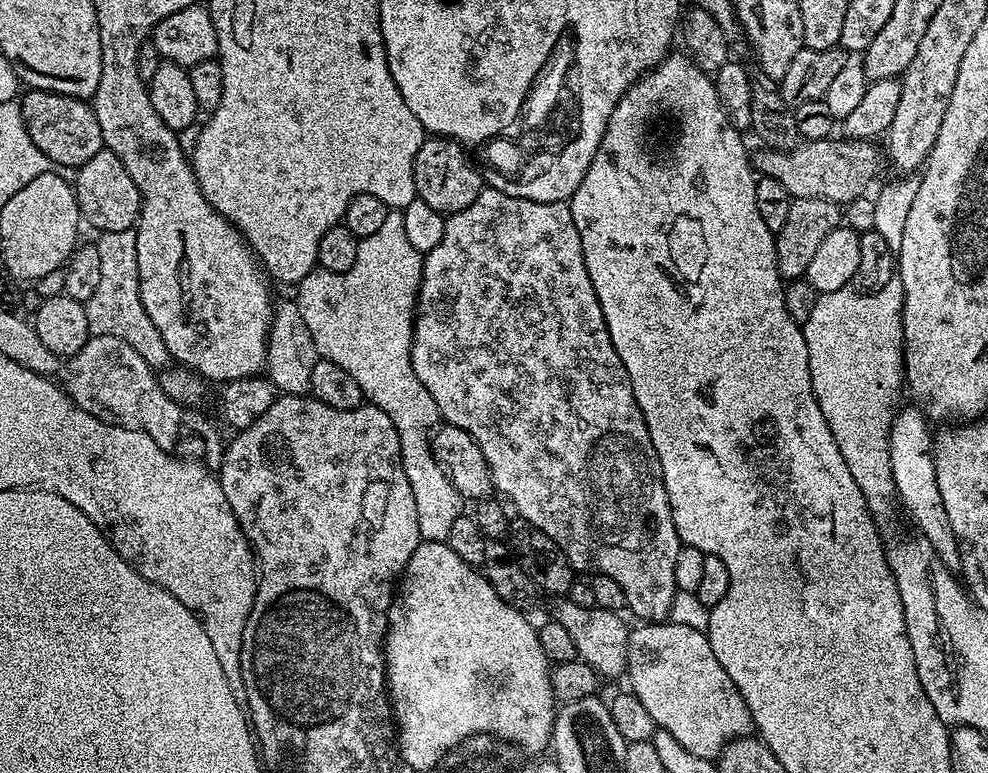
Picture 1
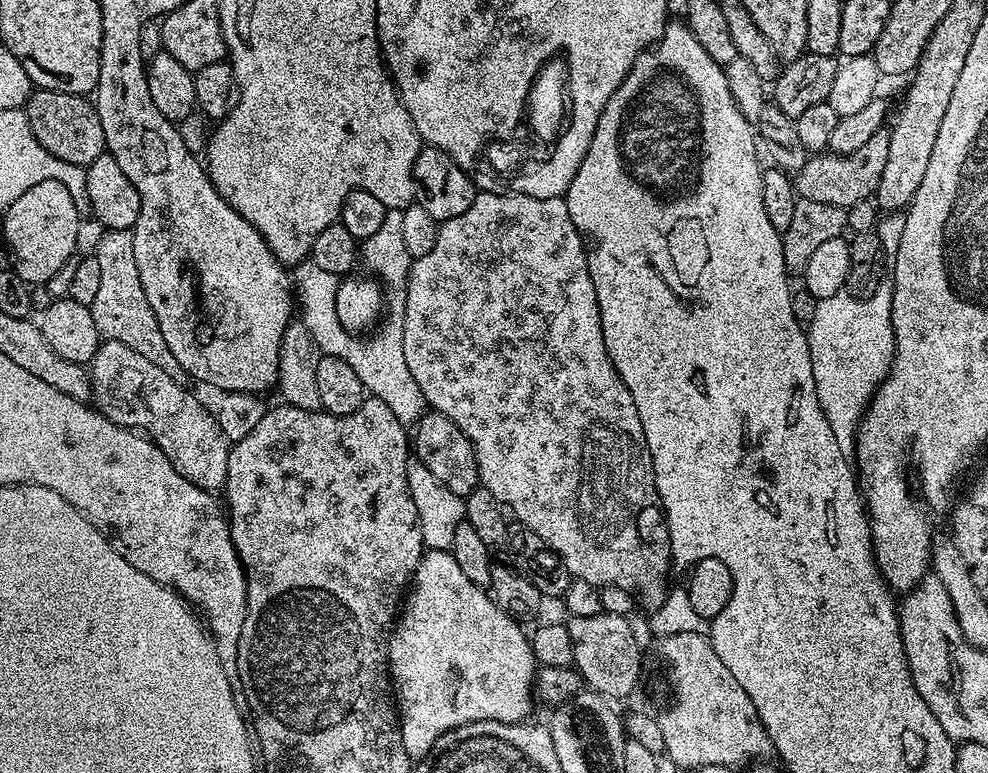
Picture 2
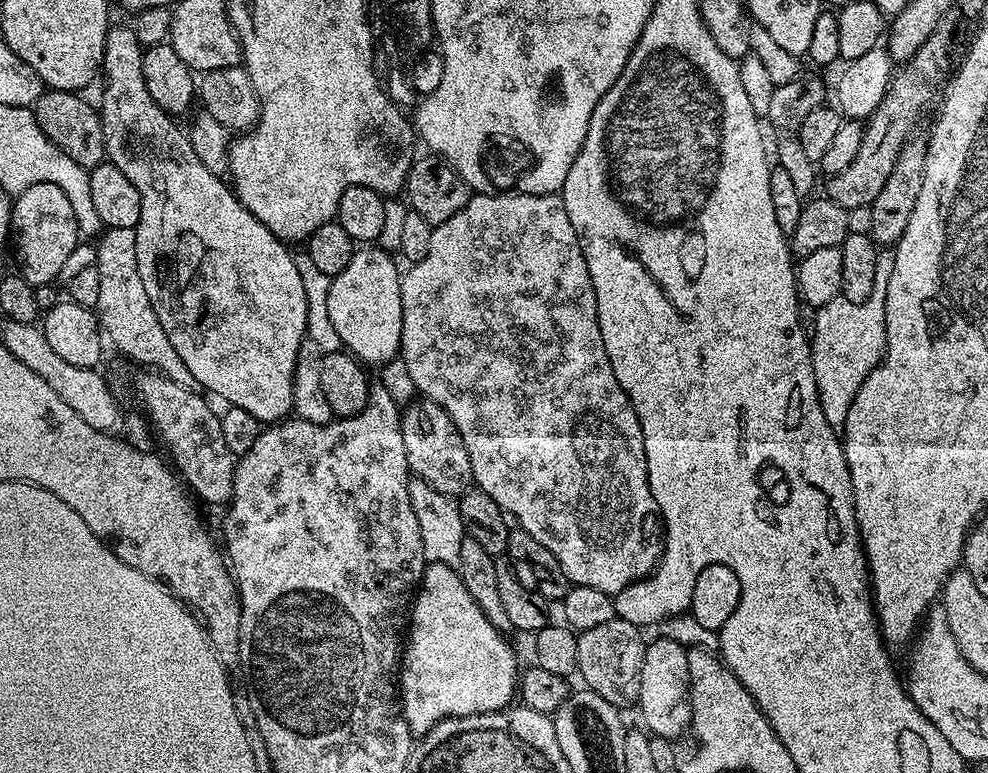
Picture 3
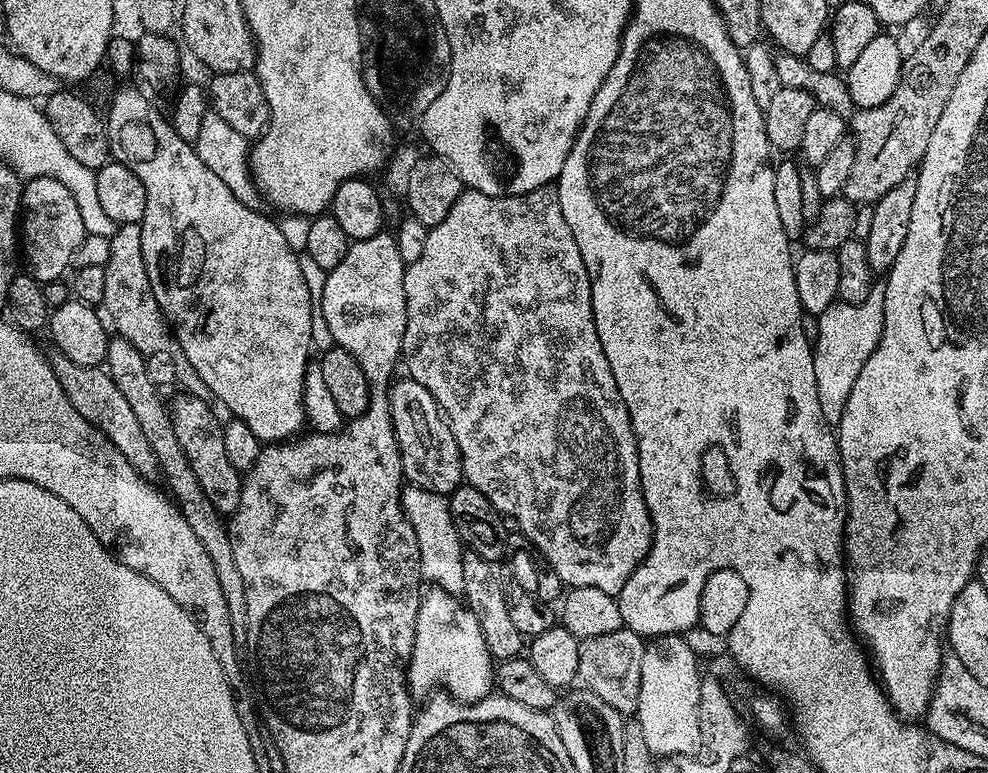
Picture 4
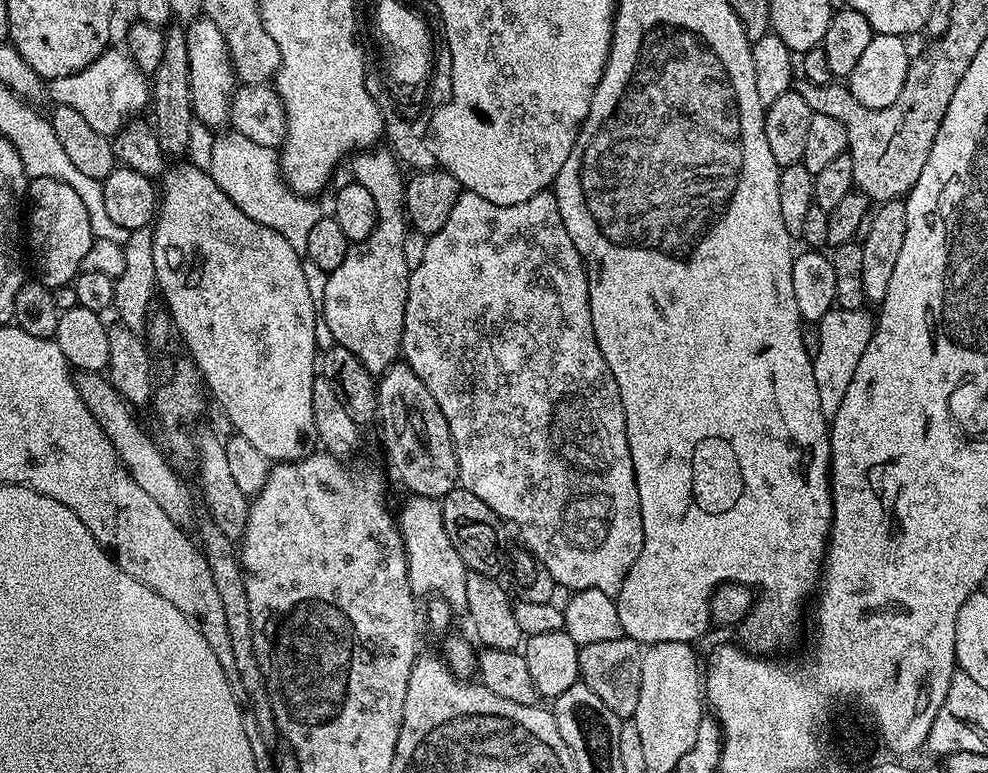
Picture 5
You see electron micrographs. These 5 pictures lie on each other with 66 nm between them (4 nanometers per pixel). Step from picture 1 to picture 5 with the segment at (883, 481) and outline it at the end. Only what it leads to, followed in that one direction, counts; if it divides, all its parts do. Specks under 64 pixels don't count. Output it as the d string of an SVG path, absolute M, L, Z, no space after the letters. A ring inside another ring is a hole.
M833 306L819 321L821 341L817 356L812 358L812 369L814 382L818 382L818 406L826 418L838 414L838 406L842 406L842 397L850 387L850 378L854 378L862 354L866 354L874 327L873 317L866 313Z

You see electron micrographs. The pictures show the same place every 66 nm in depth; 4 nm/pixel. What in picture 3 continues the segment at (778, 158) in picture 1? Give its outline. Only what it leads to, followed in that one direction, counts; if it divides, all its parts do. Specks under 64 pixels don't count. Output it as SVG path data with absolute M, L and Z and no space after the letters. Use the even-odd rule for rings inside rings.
M944 30L933 32L930 39L914 55L903 61L901 68L904 69L901 72L899 69L893 75L882 102L867 121L858 158L854 158L854 162L850 162L846 170L827 181L827 199L838 202L843 208L872 205L874 198L878 198L882 186L886 186L886 178L890 178L894 170L894 162L898 162L898 154L913 135L912 127L919 122L920 112L927 110L940 88L940 83L941 88L945 83L949 72L948 36Z

